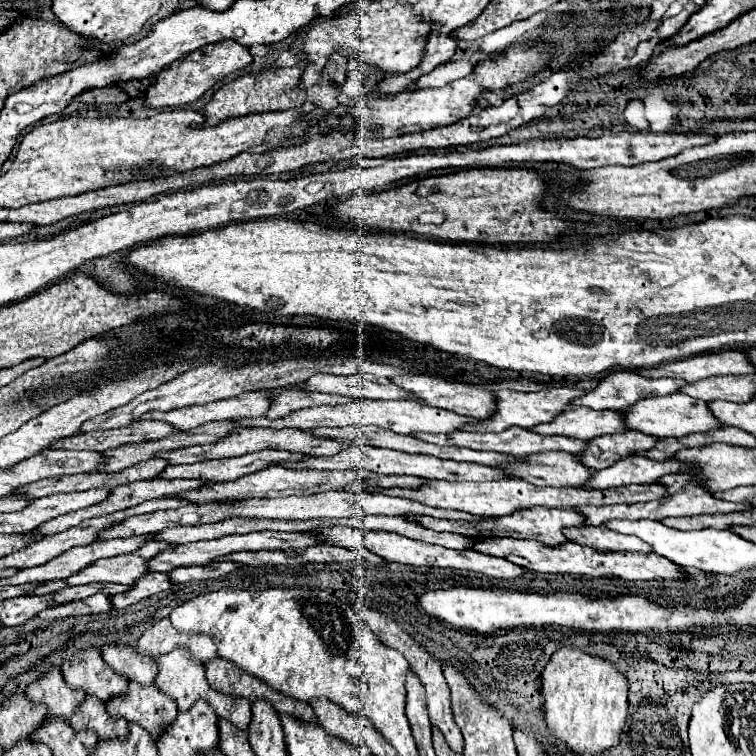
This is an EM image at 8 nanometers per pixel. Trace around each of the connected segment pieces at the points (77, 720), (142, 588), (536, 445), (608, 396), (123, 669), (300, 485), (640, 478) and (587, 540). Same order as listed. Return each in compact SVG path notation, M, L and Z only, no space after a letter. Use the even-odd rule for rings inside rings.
M85 696L77 712L69 718L69 724L77 730L95 730L99 738L125 738L127 734L127 720L125 718L111 718L105 710L105 704L93 696Z
M149 572L149 576L147 574L141 576L141 580L137 580L131 586L131 590L111 596L111 602L113 602L113 608L127 608L129 604L135 604L135 602L139 602L143 598L149 598L149 596L161 592L161 590L167 590L167 588L171 588L167 574Z
M507 428L505 432L465 432L465 430L457 430L451 434L413 434L419 440L427 440L439 446L459 446L459 448L473 448L473 450L493 450L493 452L501 452L501 454L511 454L511 456L529 456L533 452L547 452L547 450L563 450L569 454L579 454L581 448L585 448L583 440L573 440L567 436L541 436L537 432L525 430L525 428Z
M629 370L611 372L597 390L591 390L583 396L577 396L573 400L573 406L585 406L593 410L625 410L629 404L651 398L651 396L665 396L679 390L679 386L685 384L677 378L643 378Z
M105 644L101 650L103 660L119 674L123 674L127 680L139 682L139 684L153 684L157 676L157 664L151 656L139 654L131 646L121 644Z
M269 466L249 476L241 476L233 482L207 484L189 492L181 492L175 498L189 502L223 502L223 500L241 500L241 498L287 498L287 496L311 496L327 490L343 490L355 480L353 470L345 472L313 472L313 470L287 470L281 466Z
M627 456L617 460L613 466L593 472L591 478L585 482L585 488L591 490L607 490L627 484L649 484L665 474L673 474L681 470L681 466L673 460L655 462L643 456Z
M577 526L577 528L565 528L565 538L577 544L587 544L597 550L631 550L631 552L651 552L649 544L643 540L637 540L635 536L625 536L619 532L613 532L605 526Z

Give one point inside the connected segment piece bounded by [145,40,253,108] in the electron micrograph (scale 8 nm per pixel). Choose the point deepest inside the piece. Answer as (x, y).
(185, 81)

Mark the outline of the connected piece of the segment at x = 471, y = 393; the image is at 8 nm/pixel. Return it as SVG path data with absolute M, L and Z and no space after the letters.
M395 376L393 384L413 394L419 404L451 410L459 416L489 418L495 408L493 392L459 382L445 382L435 376Z

